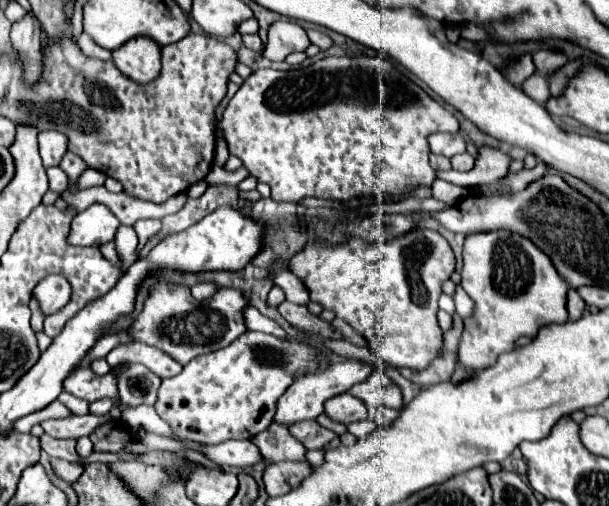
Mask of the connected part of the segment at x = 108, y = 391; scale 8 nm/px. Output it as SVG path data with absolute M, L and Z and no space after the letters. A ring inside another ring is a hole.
M79 368L71 376L67 376L67 380L63 382L63 390L87 402L95 402L101 398L117 398L115 372L97 376L89 368Z

